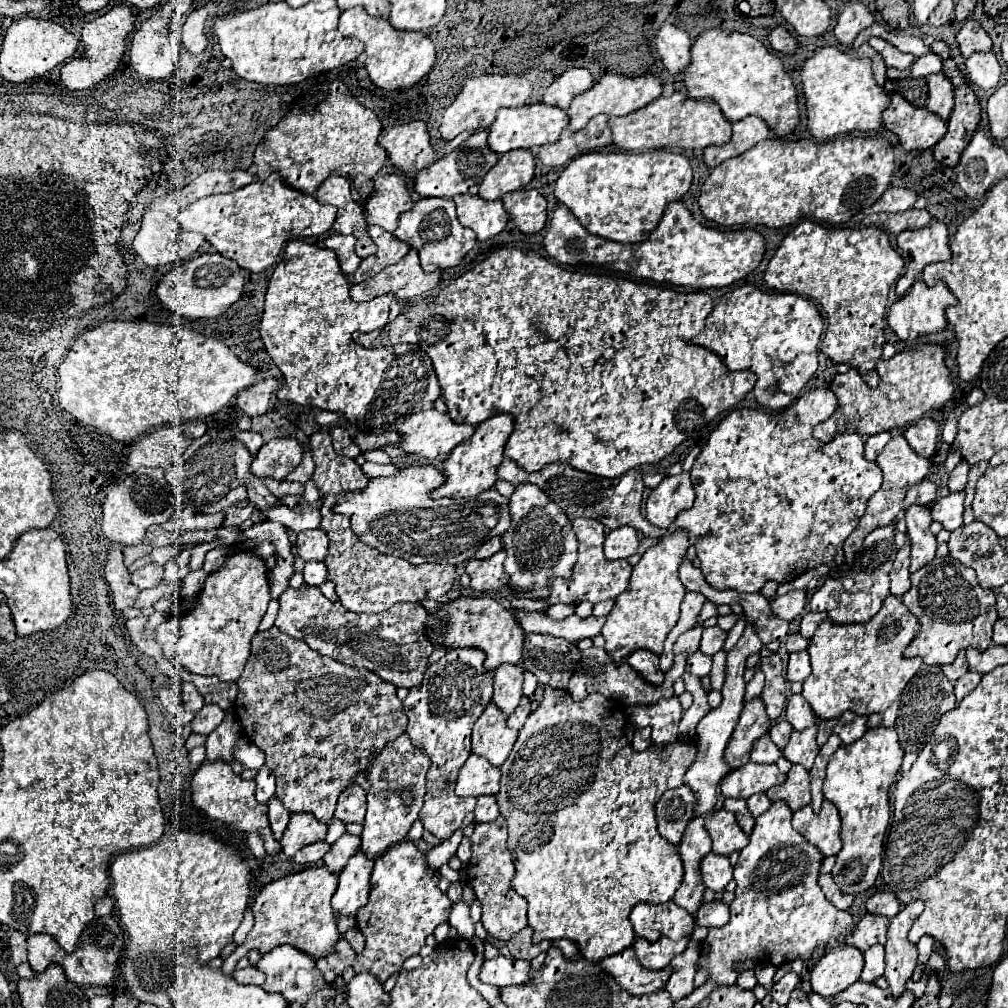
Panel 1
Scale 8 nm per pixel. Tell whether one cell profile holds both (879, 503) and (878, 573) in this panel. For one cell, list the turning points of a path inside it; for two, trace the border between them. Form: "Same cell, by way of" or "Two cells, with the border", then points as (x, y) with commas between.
Two cells, with the border (844, 568), (854, 565), (855, 555), (862, 548), (864, 540), (870, 532), (873, 532), (880, 526), (887, 526), (896, 522)

